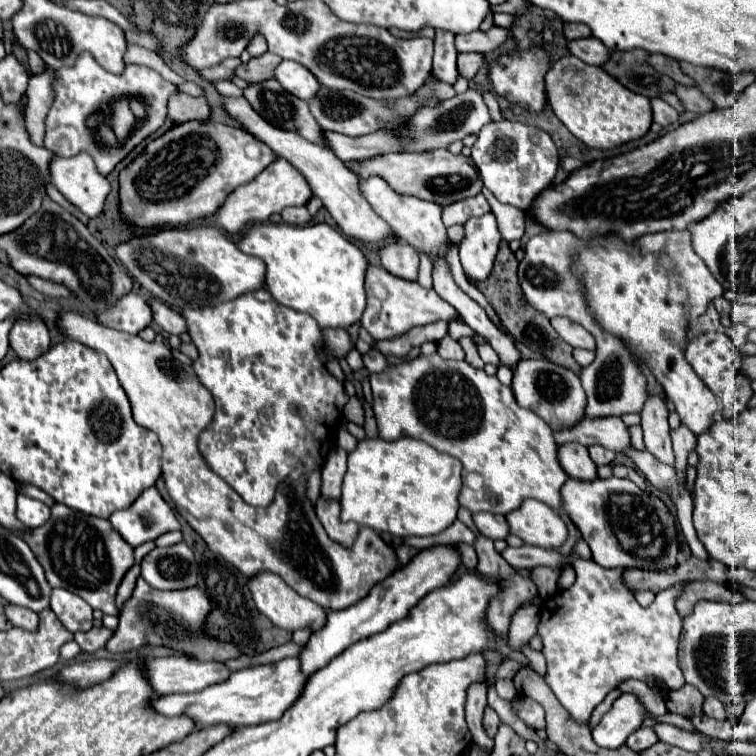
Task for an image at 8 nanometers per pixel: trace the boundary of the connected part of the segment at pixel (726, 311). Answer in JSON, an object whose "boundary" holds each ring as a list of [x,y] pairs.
{"boundary":[[[720,295],[720,297],[716,297],[712,303],[714,303],[714,307],[718,309],[718,313],[722,315],[722,323],[724,323],[726,327],[730,327],[730,325],[732,325],[732,323],[730,323],[730,309],[732,309],[730,301],[728,301],[724,295]]]}

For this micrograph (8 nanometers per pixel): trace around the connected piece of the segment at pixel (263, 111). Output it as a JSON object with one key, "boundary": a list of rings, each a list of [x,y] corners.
{"boundary":[[[276,79],[250,85],[244,91],[244,97],[252,105],[252,109],[256,109],[256,113],[260,113],[260,117],[264,117],[266,121],[272,121],[272,125],[280,129],[292,129],[304,139],[326,147],[324,131],[320,129],[320,125],[316,125],[308,103],[292,97],[292,93],[284,91]]]}

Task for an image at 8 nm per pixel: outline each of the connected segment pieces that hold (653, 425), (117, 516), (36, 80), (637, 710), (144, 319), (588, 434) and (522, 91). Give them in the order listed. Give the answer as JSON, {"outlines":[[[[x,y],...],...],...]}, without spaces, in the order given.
{"outlines":[[[[650,395],[644,409],[642,409],[642,429],[644,429],[644,443],[646,449],[660,461],[674,465],[672,453],[672,437],[668,427],[668,407],[666,397]]],[[[156,487],[144,489],[128,509],[112,513],[110,521],[132,547],[154,541],[168,531],[180,531],[174,509],[162,499]]],[[[52,69],[36,73],[28,81],[26,129],[28,129],[34,145],[42,145],[42,141],[44,141],[44,129],[46,129],[44,121],[46,121],[48,109],[52,107],[52,101],[54,101],[54,81],[56,81],[56,77],[54,77]]],[[[622,693],[602,721],[592,729],[596,745],[606,749],[618,749],[624,741],[640,729],[648,715],[648,709],[634,693]]],[[[130,291],[112,309],[98,313],[98,321],[118,331],[138,333],[152,323],[152,311],[148,309],[148,299],[144,295]]],[[[604,417],[604,419],[582,419],[572,429],[562,429],[554,433],[558,445],[580,443],[584,447],[602,445],[614,453],[624,453],[630,449],[630,431],[628,425],[620,417]]],[[[530,49],[516,55],[502,55],[492,67],[490,67],[490,81],[492,89],[498,95],[504,95],[508,101],[516,101],[522,107],[528,107],[530,111],[540,111],[546,101],[546,89],[544,89],[544,75],[550,69],[550,57],[542,49]]]]}

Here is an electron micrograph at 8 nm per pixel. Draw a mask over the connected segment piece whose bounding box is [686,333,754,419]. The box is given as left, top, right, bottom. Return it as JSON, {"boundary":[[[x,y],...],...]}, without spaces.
{"boundary":[[[706,333],[690,341],[686,347],[686,361],[698,373],[698,377],[708,385],[708,389],[720,399],[723,404],[723,416],[732,419],[736,414],[744,411],[754,395],[752,379],[746,375],[738,375],[738,367],[746,355],[736,353],[736,347],[726,333]]]}

